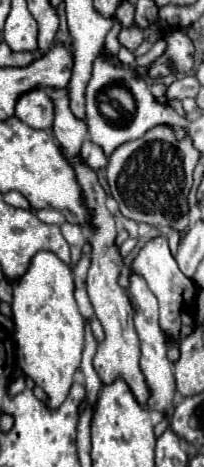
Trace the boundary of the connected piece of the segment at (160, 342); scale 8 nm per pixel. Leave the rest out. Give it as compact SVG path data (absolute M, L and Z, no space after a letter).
M129 272L127 296L129 296L129 302L131 302L133 310L135 310L133 320L135 320L137 336L141 340L141 370L143 370L143 374L147 378L147 384L149 384L149 390L151 390L149 408L159 410L163 414L169 414L169 410L173 406L173 398L175 398L175 378L173 378L173 364L167 358L167 336L159 328L157 298L151 294L151 290L145 284L145 280L135 272Z

